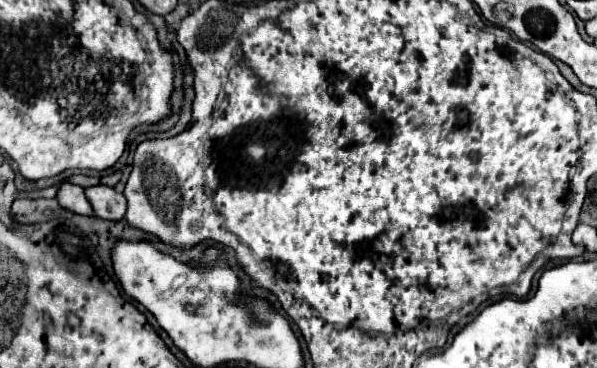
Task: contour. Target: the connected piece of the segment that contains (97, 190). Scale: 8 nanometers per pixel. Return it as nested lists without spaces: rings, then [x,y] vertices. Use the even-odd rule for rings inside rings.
[[[95,185],[85,189],[87,199],[91,201],[91,207],[97,217],[109,219],[109,221],[119,221],[125,217],[127,201],[123,193],[117,193],[113,187],[107,185]]]

